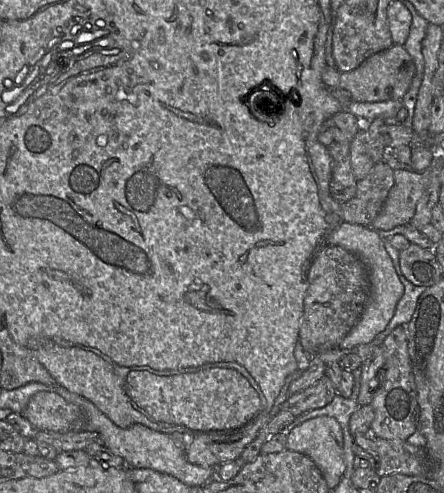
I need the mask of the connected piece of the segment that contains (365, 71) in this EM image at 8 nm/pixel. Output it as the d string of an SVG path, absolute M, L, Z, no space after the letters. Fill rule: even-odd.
M403 45L390 48L368 57L358 68L340 74L340 87L349 91L354 102L378 102L402 99L416 74L416 65Z

